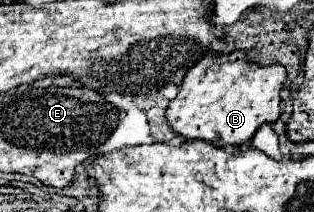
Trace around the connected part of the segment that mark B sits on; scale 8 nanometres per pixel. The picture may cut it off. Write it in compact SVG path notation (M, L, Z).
M234 51L230 55L214 55L214 57L206 55L198 65L194 65L186 73L178 95L170 101L166 109L166 121L174 133L178 133L188 141L202 139L208 143L218 141L218 145L222 147L228 145L240 147L254 137L258 127L266 123L274 123L280 117L280 89L284 81L286 81L286 69L282 65L260 67L256 63L248 63L244 55L240 55L240 51Z

